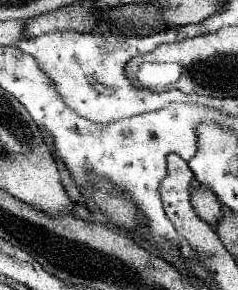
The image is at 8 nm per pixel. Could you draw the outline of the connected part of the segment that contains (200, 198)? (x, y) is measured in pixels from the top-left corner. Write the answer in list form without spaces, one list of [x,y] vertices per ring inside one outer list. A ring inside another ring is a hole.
[[[193,186],[191,188],[191,204],[193,210],[205,220],[209,226],[215,226],[217,220],[221,218],[221,204],[217,196],[207,188],[207,186]]]

